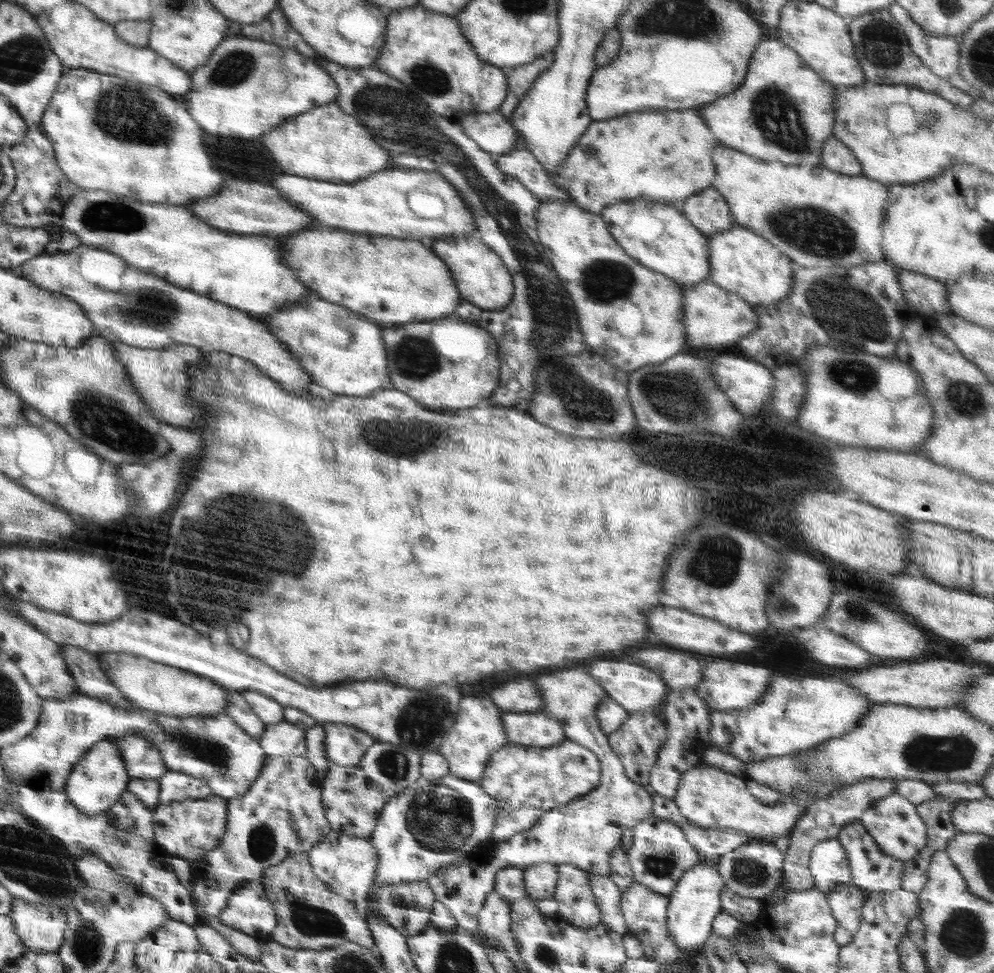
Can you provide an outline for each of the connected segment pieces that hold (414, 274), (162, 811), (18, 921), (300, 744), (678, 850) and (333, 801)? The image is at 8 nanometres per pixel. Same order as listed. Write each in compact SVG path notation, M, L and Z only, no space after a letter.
M314 226L304 232L290 232L282 239L282 261L318 298L344 306L383 328L414 322L436 321L456 311L462 301L456 281L446 263L423 240L360 234L344 229Z
M221 797L159 805L153 812L154 840L173 856L197 862L216 849L226 833L228 802Z
M14 898L11 917L28 951L57 952L63 942L67 915L56 906L31 904Z
M286 720L267 725L264 734L258 740L264 756L288 755L291 757L305 756L307 753L306 741L306 730Z
M650 815L649 818L634 825L631 831L634 836L627 855L634 881L648 886L654 892L668 896L684 872L700 862L696 850L686 841L680 825L672 821L659 820Z
M332 765L322 782L323 808L331 831L345 836L368 839L378 823L388 797L371 779L368 779L367 774L359 768L359 765L347 768Z

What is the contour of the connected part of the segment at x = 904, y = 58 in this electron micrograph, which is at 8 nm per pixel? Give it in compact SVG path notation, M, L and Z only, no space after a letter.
M887 9L868 11L860 16L851 17L847 21L848 32L855 44L854 55L860 61L866 82L881 85L912 85L919 90L938 94L950 102L958 102L960 106L971 106L975 101L970 96L966 96L966 92L956 90L956 87L953 87L947 80L930 72L930 69L922 63L922 59L912 52L904 29Z

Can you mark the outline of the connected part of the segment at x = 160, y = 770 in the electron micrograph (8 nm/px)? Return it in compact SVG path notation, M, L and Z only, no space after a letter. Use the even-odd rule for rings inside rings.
M130 733L125 737L112 737L118 745L122 760L127 765L131 779L160 779L169 769L158 751L142 733Z

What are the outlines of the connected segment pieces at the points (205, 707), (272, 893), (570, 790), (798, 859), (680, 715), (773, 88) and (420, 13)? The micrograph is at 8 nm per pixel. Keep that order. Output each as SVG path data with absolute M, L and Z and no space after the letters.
M108 652L94 654L106 677L120 689L122 695L141 709L160 712L178 718L188 716L212 716L224 714L228 704L228 689L198 674L171 667L160 662L153 662L130 654L130 652Z
M294 853L280 864L268 867L259 878L276 914L278 924L270 936L285 947L321 950L330 945L360 944L372 949L375 940L361 906L336 894L312 872L308 854Z
M566 739L564 742L560 742L560 744L552 745L548 748L525 747L524 745L512 743L504 745L500 750L496 750L496 752L492 753L490 762L488 762L488 767L486 770L484 770L484 774L482 774L481 778L478 780L478 784L484 790L484 792L486 792L489 796L492 796L492 799L496 800L496 802L501 801L507 807L521 811L524 809L535 809L546 813L550 810L561 808L566 804L572 803L574 800L588 795L590 792L592 792L592 790L595 790L598 787L600 780L601 764L596 754L594 754L594 752L592 752L589 748L572 742L572 740Z
M867 778L852 785L846 785L843 789L835 791L828 799L814 799L805 804L805 811L793 826L790 834L790 844L784 850L783 860L783 882L782 889L768 895L767 904L778 902L784 898L784 894L790 892L800 892L800 890L814 889L814 879L809 870L809 856L816 844L827 839L837 839L840 830L850 824L859 821L862 814L879 799L887 798L897 792L897 782L892 779Z
M694 689L671 690L666 696L666 703L661 712L666 720L668 739L649 774L649 785L659 796L673 800L677 794L682 773L694 769L700 762L705 749L710 746L710 712L712 710L710 704L694 693Z
M764 39L752 52L744 83L736 91L712 101L712 104L699 106L698 113L712 128L712 132L720 139L723 146L734 148L764 162L778 160L782 164L796 164L808 169L816 168L822 165L822 159L820 159L822 144L832 137L832 128L836 122L834 102L836 102L838 89L808 67L802 61L802 57L782 40Z
M420 6L388 14L386 44L373 66L400 80L436 114L455 120L476 112L499 110L508 94L506 68L478 57L472 43L462 35L458 19Z

